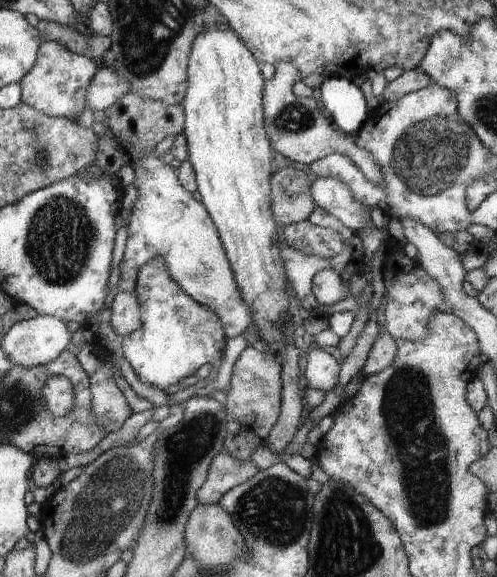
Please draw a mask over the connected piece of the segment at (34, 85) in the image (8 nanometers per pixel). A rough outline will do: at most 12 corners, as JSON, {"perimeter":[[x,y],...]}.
{"perimeter":[[43,41],[21,80],[22,102],[78,124],[98,71]]}

